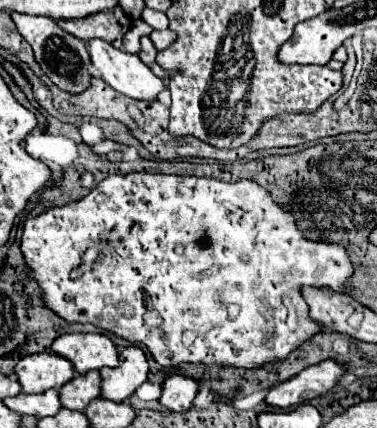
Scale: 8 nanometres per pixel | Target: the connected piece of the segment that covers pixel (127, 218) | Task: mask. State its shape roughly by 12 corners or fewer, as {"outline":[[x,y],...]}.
{"outline":[[129,173],[23,223],[43,303],[259,369],[345,293],[255,181]]}

